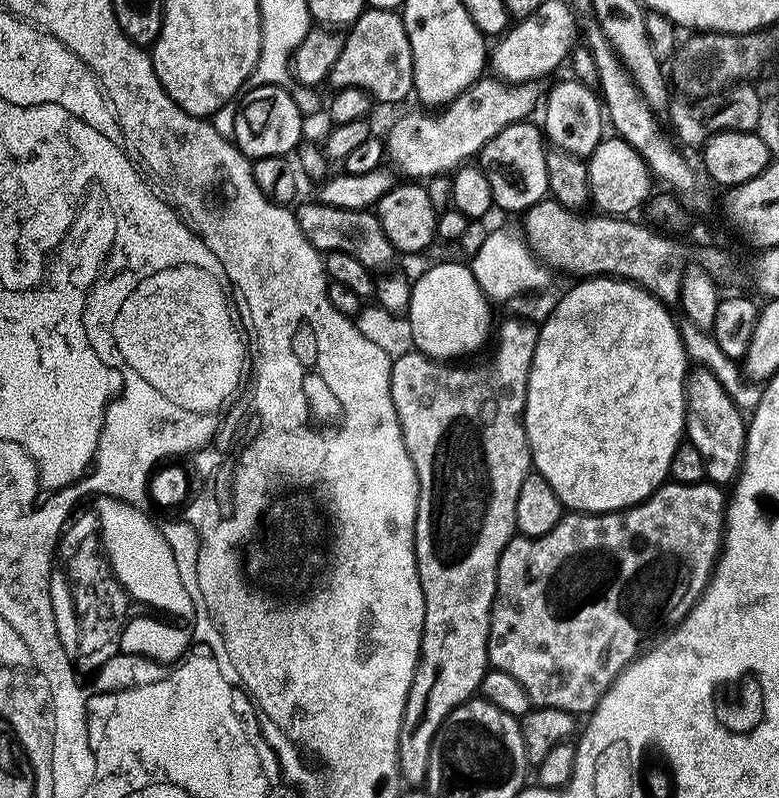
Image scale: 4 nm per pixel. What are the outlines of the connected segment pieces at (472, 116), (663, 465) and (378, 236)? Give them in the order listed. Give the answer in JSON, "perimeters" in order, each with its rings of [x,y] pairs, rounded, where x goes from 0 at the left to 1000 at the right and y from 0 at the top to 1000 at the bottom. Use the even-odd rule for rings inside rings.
{"perimeters":[[[[617,98],[603,107],[589,120],[583,122],[564,138],[542,138],[544,140],[524,140],[513,145],[503,155],[503,162],[496,169],[496,201],[515,222],[553,223],[584,217],[585,212],[615,193],[650,158],[677,152],[683,139],[689,139],[687,104],[660,105],[643,103],[641,99]]],[[[756,346],[739,353],[739,357],[715,378],[714,387],[703,396],[703,402],[701,402],[700,406],[694,405],[692,407],[693,417],[688,425],[683,462],[678,466],[678,497],[673,505],[673,538],[678,545],[678,558],[683,565],[683,579],[687,590],[693,591],[696,599],[701,599],[701,604],[706,604],[706,609],[711,609],[711,619],[716,619],[716,624],[724,630],[725,638],[733,639],[734,642],[796,642],[800,637],[822,632],[829,624],[834,624],[834,619],[843,617],[859,600],[863,589],[863,575],[870,564],[870,559],[881,546],[878,534],[878,479],[881,475],[881,462],[884,460],[886,452],[883,445],[878,441],[878,430],[873,426],[873,411],[870,406],[863,402],[863,396],[858,391],[861,391],[859,382],[850,380],[847,375],[842,371],[837,371],[819,356],[810,356],[806,351],[793,351],[788,346]]],[[[399,248],[392,256],[384,256],[381,254],[377,261],[383,288],[393,293],[393,303],[398,303],[398,308],[403,308],[411,317],[449,318],[449,323],[460,323],[465,333],[479,338],[493,336],[503,325],[510,325],[508,311],[490,288],[481,264],[435,262],[434,258],[412,256],[406,248]]]]}

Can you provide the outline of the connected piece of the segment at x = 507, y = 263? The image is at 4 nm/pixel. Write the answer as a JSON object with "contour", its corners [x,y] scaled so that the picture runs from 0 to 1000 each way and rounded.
{"contour":[[[657,286],[628,289],[624,303],[620,303],[611,316],[605,317],[603,340],[617,367],[632,376],[657,376],[661,371],[688,366],[692,361],[701,360],[710,346],[703,332],[694,328],[679,311],[671,294]]]}

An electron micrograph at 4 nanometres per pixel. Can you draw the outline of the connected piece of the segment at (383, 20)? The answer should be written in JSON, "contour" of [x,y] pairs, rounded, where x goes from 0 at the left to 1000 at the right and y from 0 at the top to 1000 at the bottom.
{"contour":[[[469,9],[466,18],[445,36],[439,65],[427,80],[424,105],[431,113],[466,110],[493,130],[508,130],[530,119],[526,49],[512,14]]]}

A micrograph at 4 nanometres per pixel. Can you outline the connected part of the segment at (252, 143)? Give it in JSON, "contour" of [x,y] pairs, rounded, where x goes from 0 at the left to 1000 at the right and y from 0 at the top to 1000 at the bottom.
{"contour":[[[330,105],[320,109],[307,122],[307,130],[308,137],[298,150],[295,170],[315,195],[334,201],[343,195],[368,197],[374,193],[372,190],[381,189],[393,150],[386,145],[374,114],[368,109],[358,105]]]}

